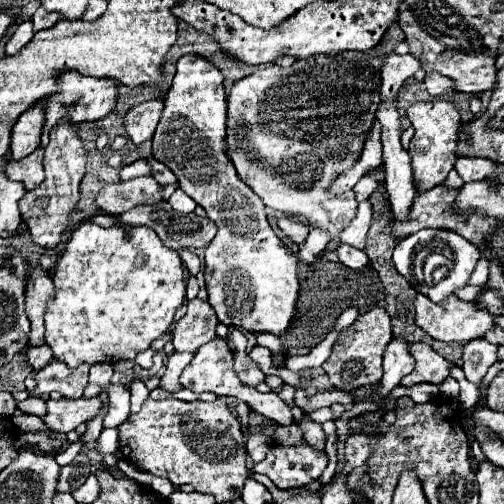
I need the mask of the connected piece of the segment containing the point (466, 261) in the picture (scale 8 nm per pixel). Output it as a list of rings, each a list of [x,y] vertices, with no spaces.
[[[421,229],[405,239],[399,241],[399,245],[393,251],[393,263],[395,269],[411,281],[411,285],[427,295],[433,303],[441,303],[447,295],[451,295],[455,289],[465,287],[467,279],[471,277],[477,261],[479,261],[479,249],[463,239],[461,235],[445,229]]]

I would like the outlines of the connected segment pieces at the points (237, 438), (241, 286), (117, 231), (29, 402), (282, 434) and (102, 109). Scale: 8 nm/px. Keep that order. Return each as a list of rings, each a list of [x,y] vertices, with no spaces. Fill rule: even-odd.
[[[217,397],[213,403],[147,399],[141,411],[129,415],[117,429],[123,457],[139,469],[167,477],[175,487],[189,483],[199,493],[211,493],[217,503],[241,497],[249,469],[245,467],[245,445],[239,421],[229,411],[225,399]]]
[[[183,55],[177,61],[177,73],[165,97],[163,117],[153,135],[153,157],[175,173],[179,187],[193,201],[197,201],[207,211],[207,217],[219,227],[215,239],[205,249],[205,283],[209,293],[209,305],[213,307],[219,323],[227,327],[241,327],[245,331],[273,333],[281,337],[283,333],[287,333],[297,315],[297,257],[267,223],[263,201],[251,191],[251,187],[247,187],[239,179],[235,167],[231,167],[231,161],[225,155],[225,119],[227,105],[221,71],[201,55]]]
[[[85,221],[85,223],[81,223],[79,227],[73,229],[65,251],[63,251],[63,255],[57,261],[57,269],[53,269],[53,283],[55,283],[55,299],[47,305],[47,313],[45,313],[45,327],[47,327],[45,341],[47,341],[47,345],[51,347],[51,351],[55,353],[55,357],[59,361],[67,363],[69,367],[79,367],[81,363],[95,365],[95,363],[117,363],[117,361],[123,361],[123,359],[135,359],[137,353],[149,349],[153,339],[157,339],[159,335],[167,333],[167,329],[173,323],[175,309],[185,301],[187,273],[183,269],[179,253],[173,251],[173,249],[167,249],[161,243],[161,239],[155,235],[153,229],[149,229],[149,227],[127,227],[127,225],[103,229],[103,227],[99,227],[99,225],[91,223],[91,221]]]
[[[29,397],[29,399],[21,401],[21,403],[19,403],[19,409],[21,409],[23,413],[37,415],[37,417],[41,417],[41,419],[43,419],[43,413],[47,413],[47,405],[45,405],[45,401],[43,401],[41,397]]]
[[[297,423],[287,425],[287,427],[277,427],[273,439],[281,445],[301,445],[303,443],[303,435],[301,435],[301,429]]]
[[[67,71],[67,73],[59,75],[59,87],[61,87],[61,93],[49,95],[47,99],[41,99],[41,103],[45,105],[45,125],[40,143],[43,149],[49,143],[49,131],[51,127],[55,127],[61,119],[69,117],[75,123],[97,121],[97,119],[105,117],[109,113],[109,109],[115,107],[115,101],[117,101],[117,85],[113,81],[97,79],[97,77],[85,77],[85,75],[75,73],[75,71]]]

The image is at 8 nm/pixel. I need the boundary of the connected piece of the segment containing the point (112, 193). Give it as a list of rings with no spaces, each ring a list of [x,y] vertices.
[[[137,177],[105,185],[95,203],[109,215],[121,215],[137,205],[155,205],[163,201],[161,191],[163,187],[153,177]]]

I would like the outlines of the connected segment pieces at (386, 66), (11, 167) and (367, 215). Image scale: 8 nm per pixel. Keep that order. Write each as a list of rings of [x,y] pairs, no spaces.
[[[391,53],[385,57],[381,67],[381,97],[391,97],[409,77],[413,77],[421,69],[419,59],[413,55],[397,55]]]
[[[39,147],[37,151],[33,151],[31,155],[15,161],[15,159],[7,159],[5,161],[5,173],[11,181],[19,181],[25,185],[27,191],[35,189],[41,185],[43,181],[43,149]]]
[[[361,201],[355,219],[347,225],[347,229],[343,229],[343,233],[341,233],[339,237],[335,237],[335,241],[331,241],[331,243],[327,244],[321,256],[323,256],[326,251],[335,251],[335,249],[337,249],[337,243],[365,245],[369,225],[371,225],[371,203],[369,203],[369,201]]]

